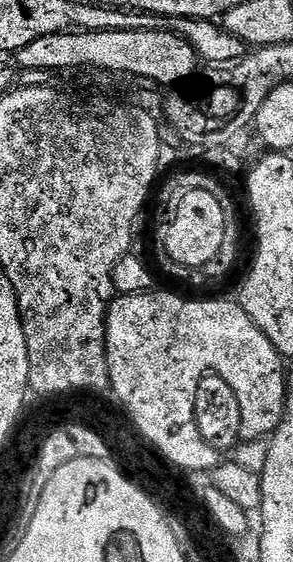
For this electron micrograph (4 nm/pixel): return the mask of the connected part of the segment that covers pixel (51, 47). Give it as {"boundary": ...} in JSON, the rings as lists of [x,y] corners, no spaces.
{"boundary":[[[123,28],[121,30],[95,30],[93,32],[63,32],[60,34],[49,34],[44,36],[40,40],[32,40],[32,44],[28,44],[23,50],[18,51],[16,55],[16,61],[18,61],[17,69],[19,71],[27,70],[30,74],[46,74],[49,70],[78,70],[81,66],[91,66],[94,70],[115,70],[118,74],[131,74],[134,78],[147,78],[150,82],[159,82],[162,86],[174,86],[180,83],[182,80],[188,79],[194,72],[196,64],[198,65],[198,57],[191,45],[185,41],[178,34],[166,30],[129,30],[129,28]]]}

